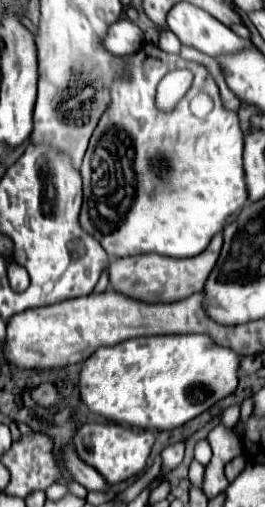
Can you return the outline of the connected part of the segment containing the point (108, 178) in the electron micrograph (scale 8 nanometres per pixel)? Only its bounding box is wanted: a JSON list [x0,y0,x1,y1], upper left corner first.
[81,44,249,258]

